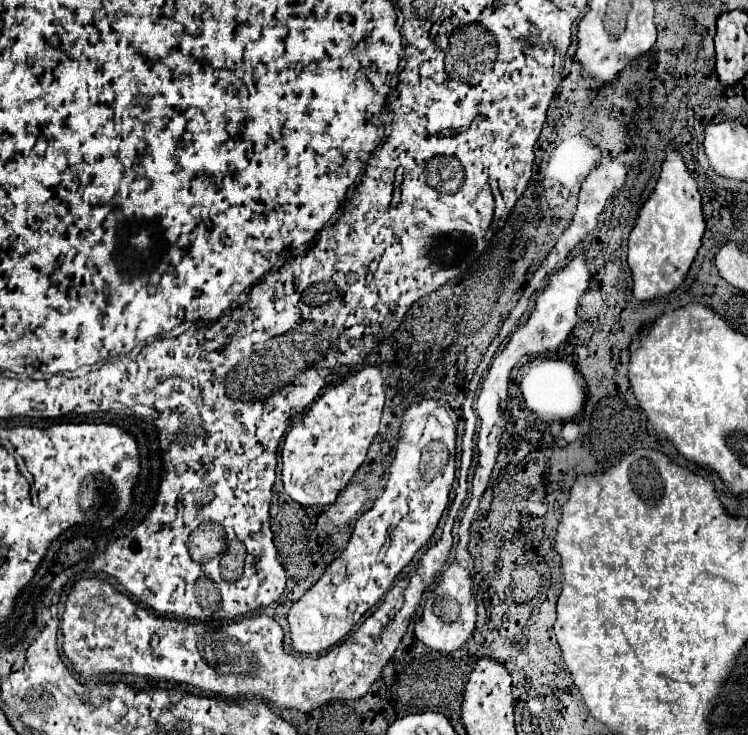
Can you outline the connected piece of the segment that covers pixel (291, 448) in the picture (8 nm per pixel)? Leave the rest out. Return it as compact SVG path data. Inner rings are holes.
M365 367L353 375L349 375L341 385L325 391L291 427L291 431L285 437L283 449L281 449L281 461L283 461L283 487L285 493L301 503L301 505L331 505L339 497L339 493L345 489L345 485L351 481L355 471L365 461L367 449L373 441L373 437L379 431L379 419L385 405L385 391L383 391L383 379L379 367Z

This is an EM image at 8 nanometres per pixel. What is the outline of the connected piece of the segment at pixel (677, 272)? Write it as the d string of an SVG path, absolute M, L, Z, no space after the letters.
M667 147L659 181L649 201L639 211L639 219L629 237L627 261L633 273L633 295L637 301L653 301L673 293L691 269L705 235L705 219L701 213L701 195L695 179L689 175L679 151Z

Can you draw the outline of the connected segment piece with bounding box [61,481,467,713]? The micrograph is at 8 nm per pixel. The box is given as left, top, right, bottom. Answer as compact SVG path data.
M459 481L441 539L429 545L413 573L395 581L381 605L353 635L323 655L287 653L283 649L281 625L267 615L233 621L227 633L225 627L213 627L201 621L187 623L153 615L149 609L137 607L107 581L95 577L77 581L69 591L61 617L63 651L85 681L101 681L107 673L177 681L227 699L255 695L267 703L271 701L279 709L297 709L301 713L311 713L331 701L357 701L381 677L383 667L401 643L409 621L419 609L417 591L427 591L435 583L439 571L445 569L453 545L451 529L465 499L467 481Z

